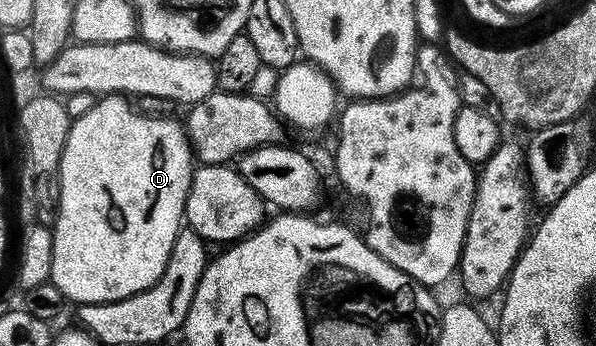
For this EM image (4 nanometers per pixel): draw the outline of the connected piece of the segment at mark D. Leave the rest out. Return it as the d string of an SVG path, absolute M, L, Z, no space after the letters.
M107 94L99 97L94 107L85 107L82 114L70 123L68 140L64 144L62 163L58 169L58 183L60 196L58 197L58 216L56 219L56 244L52 248L52 272L50 281L64 292L64 296L71 303L85 304L88 302L115 302L124 300L136 292L144 292L164 272L168 260L172 256L172 244L176 244L178 231L183 229L186 213L186 197L190 181L196 169L196 159L190 142L186 138L186 128L181 121L174 118L157 118L154 114L141 114L130 107L131 99L120 94Z

